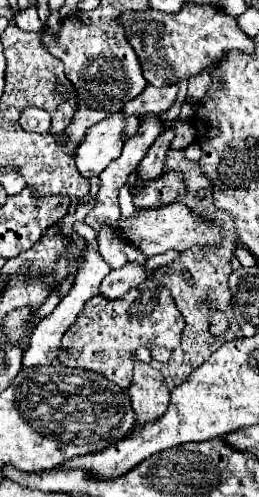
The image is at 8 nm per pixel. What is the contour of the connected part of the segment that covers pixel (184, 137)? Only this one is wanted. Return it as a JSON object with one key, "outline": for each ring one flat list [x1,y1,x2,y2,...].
{"outline":[[172,123,172,127,174,127,172,147,184,149,196,139,196,127,192,123]]}

